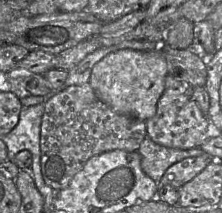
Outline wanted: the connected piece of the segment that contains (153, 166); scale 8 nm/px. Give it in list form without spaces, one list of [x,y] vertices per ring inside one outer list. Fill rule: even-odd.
[[[146,135],[138,152],[141,156],[141,168],[143,172],[157,184],[165,171],[173,164],[187,157],[196,157],[205,153],[200,148],[175,149],[155,143]]]

